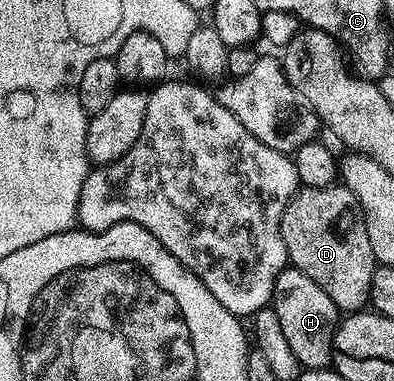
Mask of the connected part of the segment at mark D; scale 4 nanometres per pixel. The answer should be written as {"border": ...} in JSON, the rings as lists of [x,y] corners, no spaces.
{"border":[[[303,187],[296,191],[287,202],[281,217],[281,237],[285,241],[290,266],[296,267],[305,277],[317,281],[333,301],[333,305],[343,313],[358,313],[368,306],[371,297],[371,282],[377,266],[373,245],[369,245],[369,233],[365,217],[357,197],[348,187]]]}

